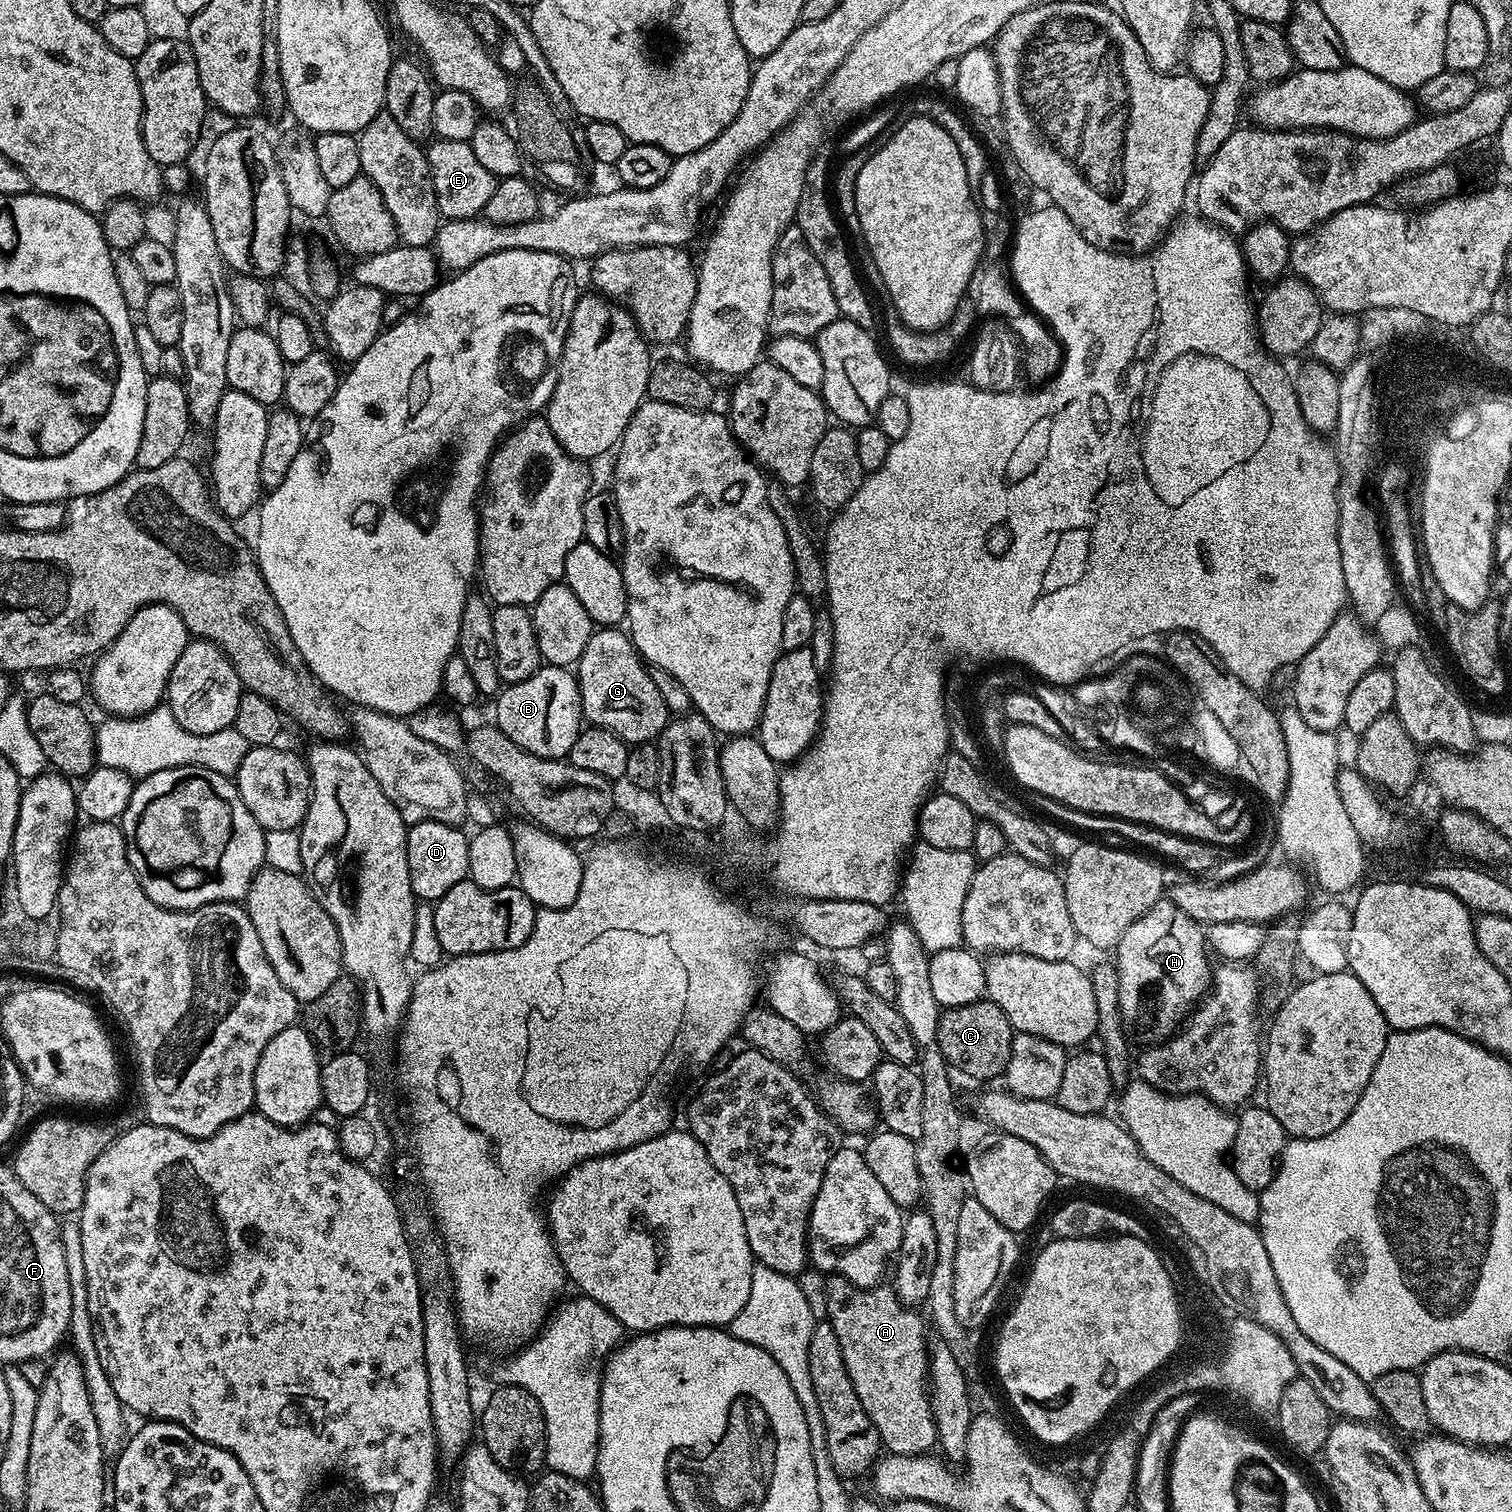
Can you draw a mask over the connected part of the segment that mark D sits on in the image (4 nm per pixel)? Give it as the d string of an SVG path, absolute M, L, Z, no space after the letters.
M423 820L411 825L406 838L406 862L410 862L410 886L414 890L417 901L437 902L451 887L462 882L468 876L470 862L469 837L460 833L461 829L455 824L443 824L433 820Z

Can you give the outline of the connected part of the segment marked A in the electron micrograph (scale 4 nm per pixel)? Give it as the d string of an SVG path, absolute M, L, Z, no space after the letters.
M829 1275L825 1280L828 1280L824 1284L824 1308L828 1311L826 1322L830 1326L834 1326L834 1334L838 1334L838 1343L842 1345L842 1362L846 1362L846 1374L850 1374L850 1382L854 1382L854 1394L858 1394L858 1402L862 1402L862 1410L866 1410L866 1414L870 1418L874 1430L878 1430L881 1445L894 1456L923 1456L931 1453L937 1447L938 1437L928 1386L928 1353L926 1351L926 1340L924 1344L925 1317L920 1317L916 1313L919 1311L915 1307L904 1305L897 1298L895 1291L891 1287L884 1288L885 1286L877 1286L874 1288L859 1288L850 1283L846 1278L834 1275Z

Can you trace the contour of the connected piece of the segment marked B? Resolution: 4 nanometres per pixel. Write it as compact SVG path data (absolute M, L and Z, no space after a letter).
M541 666L532 676L509 684L495 697L496 717L494 723L511 741L516 742L525 754L538 754L542 758L563 760L569 755L582 729L580 710L580 684L568 668Z

